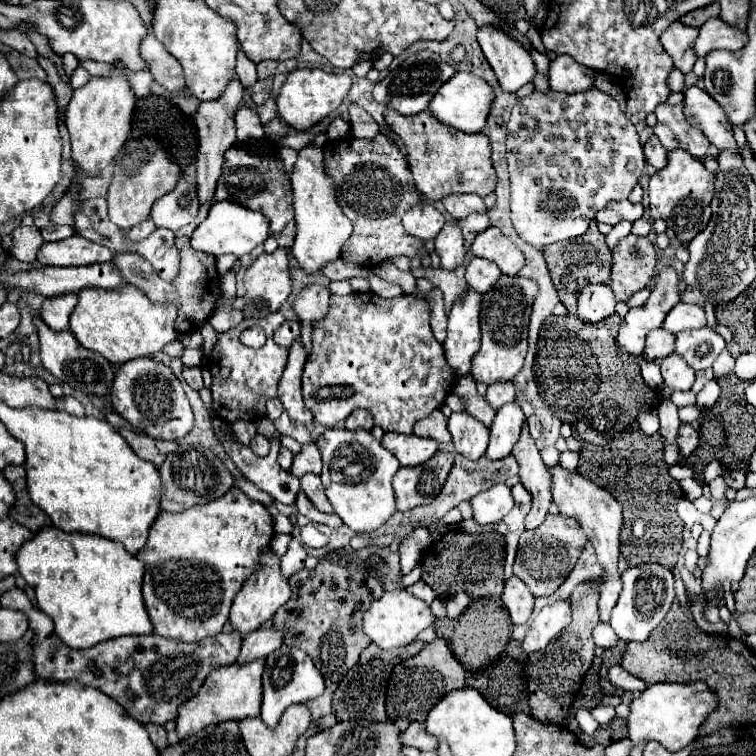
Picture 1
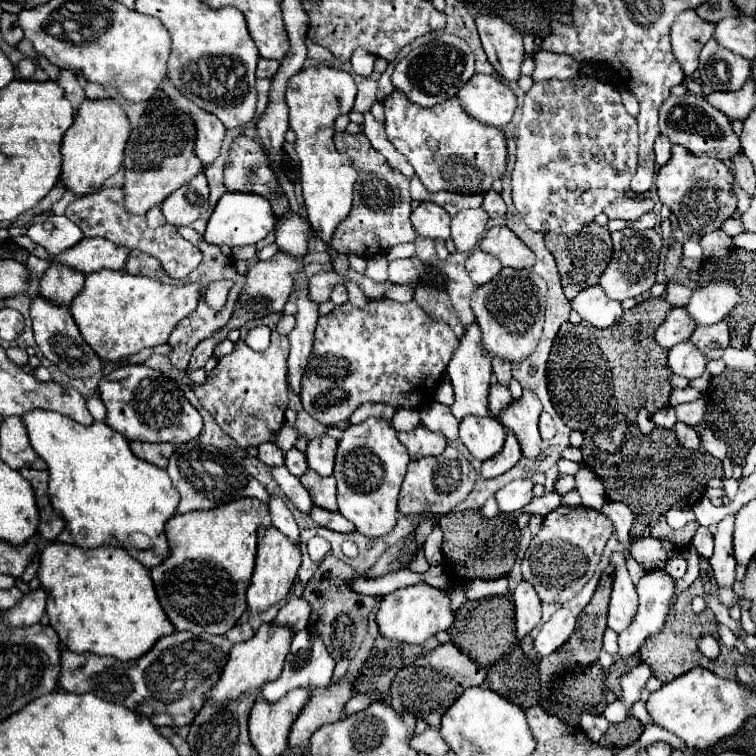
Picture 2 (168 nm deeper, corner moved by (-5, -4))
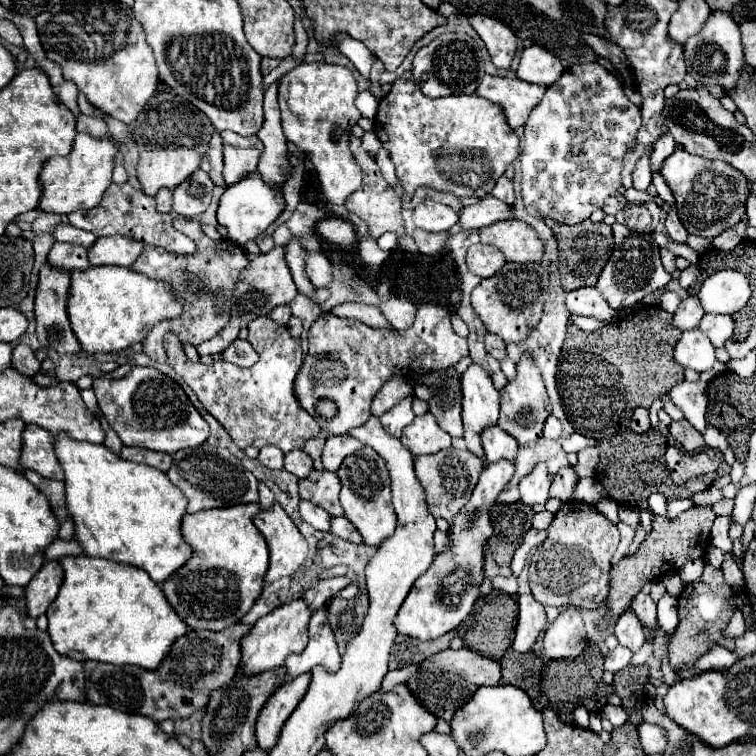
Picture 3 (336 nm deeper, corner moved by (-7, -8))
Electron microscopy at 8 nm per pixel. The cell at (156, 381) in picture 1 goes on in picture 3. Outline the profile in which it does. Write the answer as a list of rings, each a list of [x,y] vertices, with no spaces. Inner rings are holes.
[[[122,365],[112,373],[94,377],[92,389],[106,421],[118,433],[122,445],[176,453],[180,449],[198,447],[208,439],[208,423],[190,403],[184,389],[158,369]]]

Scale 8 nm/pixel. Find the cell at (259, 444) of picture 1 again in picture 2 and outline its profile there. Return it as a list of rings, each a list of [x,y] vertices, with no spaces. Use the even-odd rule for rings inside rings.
[[[262,443],[258,445],[258,459],[268,467],[280,467],[284,465],[284,451],[274,443]]]

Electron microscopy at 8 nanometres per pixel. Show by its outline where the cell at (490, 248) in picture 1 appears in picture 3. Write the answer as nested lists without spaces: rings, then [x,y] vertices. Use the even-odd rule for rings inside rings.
[[[510,219],[480,231],[480,243],[498,247],[508,263],[540,263],[544,245],[522,221]]]

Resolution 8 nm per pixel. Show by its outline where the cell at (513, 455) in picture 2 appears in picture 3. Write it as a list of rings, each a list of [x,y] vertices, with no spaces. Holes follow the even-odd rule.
[[[496,461],[486,465],[478,485],[472,491],[470,503],[462,507],[462,511],[454,517],[454,533],[448,533],[454,549],[444,555],[436,555],[430,569],[414,583],[408,597],[404,599],[394,627],[400,635],[410,635],[414,639],[430,641],[452,629],[456,629],[472,611],[474,601],[478,599],[478,585],[482,583],[482,549],[492,535],[492,525],[488,519],[488,509],[496,503],[500,491],[508,485],[516,471],[514,461]]]

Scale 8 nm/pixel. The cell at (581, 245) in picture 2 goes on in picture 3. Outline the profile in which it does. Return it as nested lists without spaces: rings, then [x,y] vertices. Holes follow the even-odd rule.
[[[546,219],[546,225],[554,231],[558,253],[560,253],[560,275],[562,275],[562,287],[564,291],[574,291],[578,287],[594,287],[600,271],[604,269],[606,261],[612,255],[612,229],[606,223],[592,223],[590,219],[580,225],[560,225],[552,219]]]

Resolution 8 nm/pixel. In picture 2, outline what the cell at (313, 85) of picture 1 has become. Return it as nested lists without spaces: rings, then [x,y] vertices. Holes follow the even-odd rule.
[[[310,67],[302,69],[288,81],[286,89],[286,103],[290,107],[290,129],[296,133],[296,153],[300,160],[300,173],[302,173],[302,189],[304,189],[304,205],[308,213],[308,221],[312,229],[318,233],[318,237],[324,243],[332,241],[332,235],[338,227],[338,223],[348,215],[350,205],[352,205],[352,191],[356,183],[356,169],[350,163],[348,155],[342,155],[334,147],[334,121],[338,115],[350,113],[354,107],[354,97],[356,97],[356,83],[350,73],[332,69],[332,67]]]

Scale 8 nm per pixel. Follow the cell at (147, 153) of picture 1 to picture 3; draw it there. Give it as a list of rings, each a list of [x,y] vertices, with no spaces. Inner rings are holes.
[[[174,91],[156,93],[130,127],[140,155],[136,165],[138,181],[142,185],[142,193],[148,197],[154,197],[164,187],[176,189],[182,181],[186,181],[200,167],[202,155],[206,153],[208,141],[214,133],[210,119]]]

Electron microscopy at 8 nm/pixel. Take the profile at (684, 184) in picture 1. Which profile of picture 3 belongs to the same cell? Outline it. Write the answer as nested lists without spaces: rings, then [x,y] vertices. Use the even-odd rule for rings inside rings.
[[[676,149],[674,155],[666,159],[666,163],[660,169],[660,175],[664,177],[666,185],[670,187],[678,215],[686,227],[688,233],[700,235],[700,237],[716,237],[722,231],[726,231],[730,225],[736,225],[742,221],[744,203],[750,195],[746,177],[722,161],[710,161],[702,159],[698,155],[690,155],[684,149]]]

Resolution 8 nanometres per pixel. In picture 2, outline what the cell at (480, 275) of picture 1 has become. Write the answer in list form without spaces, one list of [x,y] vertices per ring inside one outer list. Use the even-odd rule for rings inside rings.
[[[474,249],[466,259],[466,271],[476,285],[488,283],[500,269],[502,269],[500,261],[482,249]]]

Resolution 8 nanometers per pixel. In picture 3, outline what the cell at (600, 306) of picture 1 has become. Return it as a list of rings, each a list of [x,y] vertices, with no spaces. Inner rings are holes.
[[[580,287],[576,291],[566,293],[566,307],[570,313],[584,315],[584,317],[594,317],[598,321],[610,323],[620,317],[618,311],[614,311],[602,295],[598,295],[596,287]]]

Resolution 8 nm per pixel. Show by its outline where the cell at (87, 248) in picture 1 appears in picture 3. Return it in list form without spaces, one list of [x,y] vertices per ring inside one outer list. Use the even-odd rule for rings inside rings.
[[[122,235],[98,237],[94,245],[88,249],[88,259],[92,265],[130,267],[142,253],[142,247],[144,245],[140,241],[134,241]]]

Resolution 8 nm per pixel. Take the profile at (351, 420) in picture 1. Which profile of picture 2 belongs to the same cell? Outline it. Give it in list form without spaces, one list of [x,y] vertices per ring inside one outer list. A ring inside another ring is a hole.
[[[364,403],[364,405],[360,405],[360,407],[354,411],[350,423],[352,423],[352,425],[358,425],[358,423],[366,421],[368,417],[392,419],[394,413],[396,413],[396,407],[392,407],[392,405],[388,407],[388,403]]]

